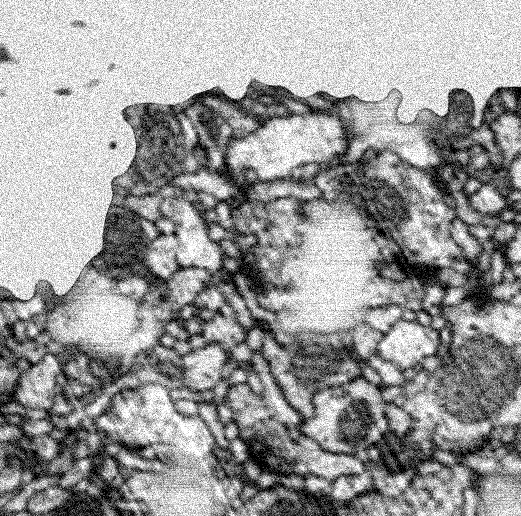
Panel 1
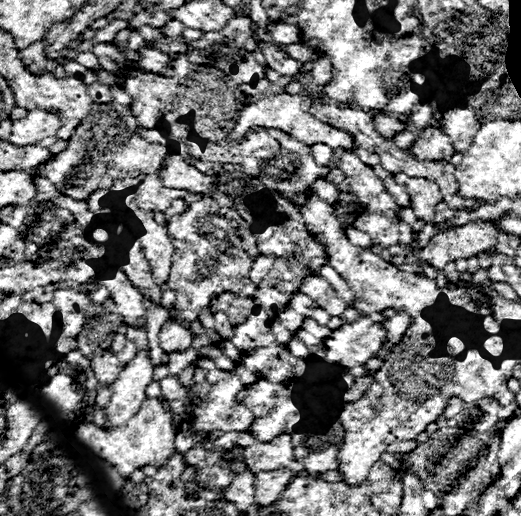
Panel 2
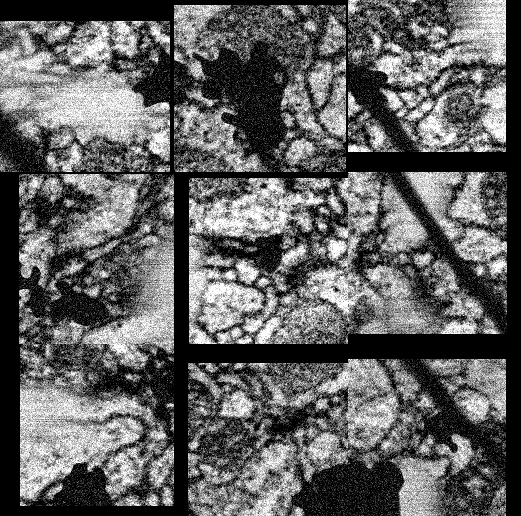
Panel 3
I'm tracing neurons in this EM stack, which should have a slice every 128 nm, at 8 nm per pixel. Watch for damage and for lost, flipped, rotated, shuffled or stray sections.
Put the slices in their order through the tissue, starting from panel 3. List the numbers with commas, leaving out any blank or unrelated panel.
3, 1, 2

